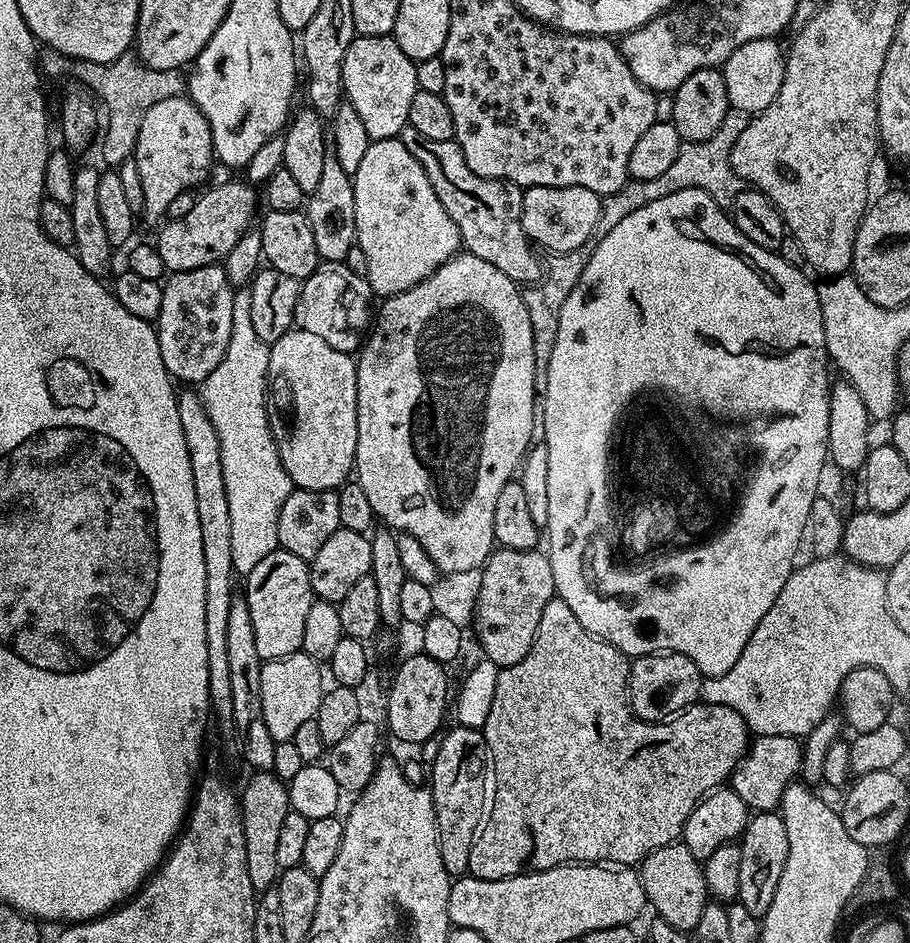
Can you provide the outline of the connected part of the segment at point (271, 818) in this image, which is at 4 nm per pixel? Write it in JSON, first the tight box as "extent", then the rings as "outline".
{"extent":[240,771,291,892],"outline":[[[255,771],[252,776],[244,790],[241,789],[240,811],[243,814],[243,833],[246,839],[246,870],[252,888],[261,892],[273,887],[279,879],[279,831],[282,830],[283,819],[291,811],[291,806],[287,783],[277,778],[275,773]]]}

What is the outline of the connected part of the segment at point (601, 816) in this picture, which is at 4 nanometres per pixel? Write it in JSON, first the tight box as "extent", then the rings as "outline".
{"extent":[468,598,748,880],"outline":[[[553,598],[546,602],[546,610],[542,610],[542,622],[538,622],[538,630],[526,658],[522,658],[522,662],[514,662],[514,666],[500,669],[498,687],[494,690],[494,702],[490,705],[490,718],[486,718],[482,729],[488,747],[490,776],[494,787],[490,792],[490,807],[487,809],[486,819],[481,823],[474,846],[470,850],[468,872],[471,875],[483,880],[501,880],[507,876],[519,876],[527,868],[543,870],[556,868],[559,864],[577,862],[603,862],[608,866],[639,865],[654,850],[683,837],[686,818],[690,818],[694,806],[703,796],[721,787],[740,765],[740,761],[748,755],[748,727],[739,714],[730,710],[730,706],[697,702],[670,720],[649,722],[638,719],[628,702],[629,667],[629,657],[619,652],[610,642],[591,636],[586,626],[582,626],[582,622],[574,618],[574,610],[570,610],[564,600]]]}

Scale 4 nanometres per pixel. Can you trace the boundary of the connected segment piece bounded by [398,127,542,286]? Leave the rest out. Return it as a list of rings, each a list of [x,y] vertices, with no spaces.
[[[407,127],[401,130],[400,141],[418,158],[418,166],[426,170],[426,178],[430,178],[430,186],[434,186],[434,194],[438,194],[438,202],[454,218],[454,226],[460,231],[460,243],[463,251],[474,254],[490,266],[498,266],[506,278],[510,278],[517,286],[531,286],[542,275],[542,264],[536,261],[533,245],[522,230],[522,198],[524,189],[508,180],[482,178],[466,166],[466,158],[462,158],[462,150],[455,139],[437,142],[435,138],[426,138],[426,134]]]

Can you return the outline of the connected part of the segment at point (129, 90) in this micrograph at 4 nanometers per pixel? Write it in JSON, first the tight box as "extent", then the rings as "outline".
{"extent":[69,56,184,168],"outline":[[[123,56],[112,63],[90,62],[88,59],[72,60],[69,65],[71,77],[87,87],[106,106],[104,127],[100,134],[100,154],[110,168],[118,168],[124,160],[135,153],[138,128],[146,110],[163,98],[179,95],[184,88],[184,78],[179,69],[154,70],[137,59]]]}

